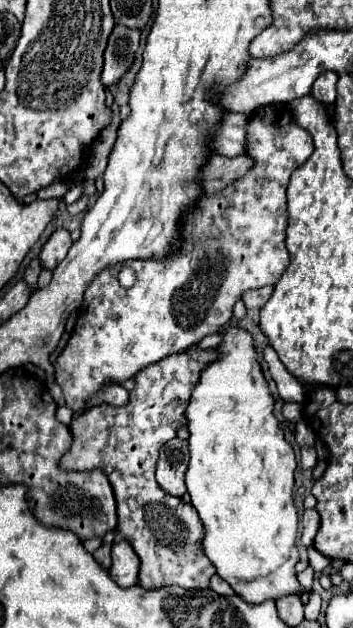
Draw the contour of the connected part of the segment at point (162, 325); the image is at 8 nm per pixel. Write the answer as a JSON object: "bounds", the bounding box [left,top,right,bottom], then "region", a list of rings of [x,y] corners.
{"bounds":[55,104,313,412],"region":[[[271,104],[257,110],[247,126],[247,154],[255,160],[253,170],[239,178],[221,194],[209,198],[203,196],[199,204],[187,214],[183,234],[183,250],[167,260],[129,260],[125,266],[133,268],[137,282],[131,288],[119,284],[119,270],[123,266],[105,268],[95,276],[85,290],[85,300],[75,322],[75,330],[55,362],[55,378],[63,390],[65,402],[73,412],[83,412],[87,400],[99,394],[107,384],[123,384],[149,364],[163,360],[171,354],[183,352],[189,346],[203,340],[207,334],[217,334],[229,320],[233,304],[253,288],[273,286],[285,268],[289,266],[289,252],[285,248],[287,226],[287,184],[295,168],[299,168],[311,154],[313,142],[307,130],[291,122],[287,104]]]}

